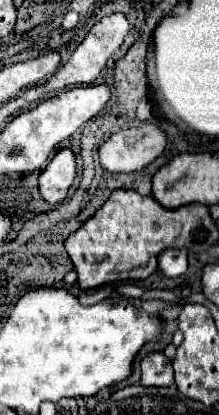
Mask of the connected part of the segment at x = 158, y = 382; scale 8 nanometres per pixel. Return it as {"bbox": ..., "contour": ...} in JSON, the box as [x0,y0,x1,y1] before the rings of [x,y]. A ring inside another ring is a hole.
{"bbox":[140,352,174,386],"contour":[[[148,352],[140,362],[142,370],[142,384],[144,386],[172,386],[174,384],[174,370],[172,362],[166,358],[164,352]]]}

